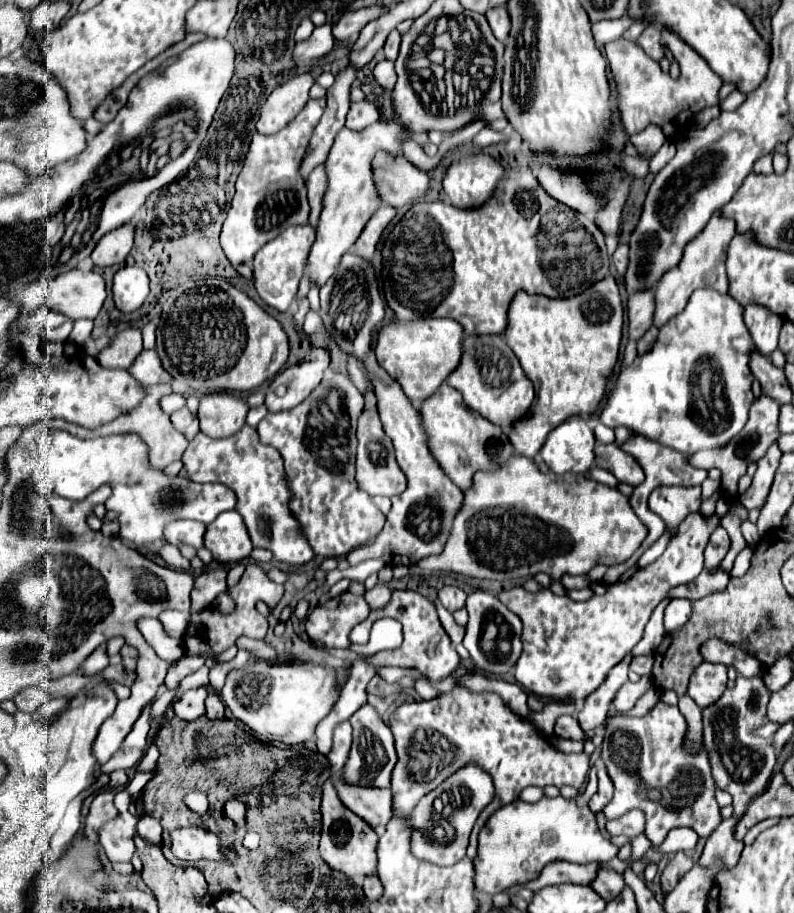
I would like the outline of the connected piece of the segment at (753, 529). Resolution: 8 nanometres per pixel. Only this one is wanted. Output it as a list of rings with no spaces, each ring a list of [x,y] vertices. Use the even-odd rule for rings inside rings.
[[[745,521],[745,523],[741,525],[741,529],[743,529],[743,537],[749,541],[749,545],[751,545],[751,547],[755,547],[755,545],[757,545],[757,541],[759,541],[757,525],[755,525],[755,523],[751,523],[751,521]]]

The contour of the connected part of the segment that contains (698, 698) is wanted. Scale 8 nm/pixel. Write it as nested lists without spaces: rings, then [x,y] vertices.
[[[703,661],[701,665],[695,667],[691,675],[687,695],[699,707],[707,707],[709,703],[713,703],[713,699],[721,697],[721,691],[725,691],[725,687],[727,687],[727,667],[721,663]]]

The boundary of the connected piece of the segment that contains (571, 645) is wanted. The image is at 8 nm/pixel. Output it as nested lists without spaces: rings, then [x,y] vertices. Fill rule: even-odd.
[[[691,513],[683,519],[677,535],[657,561],[639,567],[625,581],[607,585],[604,595],[595,594],[588,601],[559,597],[549,587],[541,587],[537,593],[525,591],[523,587],[499,591],[497,599],[517,613],[521,621],[525,621],[523,653],[515,667],[517,683],[539,697],[573,701],[581,705],[585,697],[591,695],[605,681],[607,673],[623,659],[621,651],[629,653],[639,643],[659,601],[663,601],[673,587],[697,579],[697,575],[703,571],[703,549],[709,541],[709,535],[717,527],[717,515],[705,521],[699,513]]]

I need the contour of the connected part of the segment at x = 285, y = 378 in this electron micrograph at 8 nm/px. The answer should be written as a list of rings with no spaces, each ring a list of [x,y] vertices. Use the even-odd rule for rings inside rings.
[[[325,349],[311,351],[301,363],[281,371],[267,387],[265,405],[271,413],[297,407],[317,383],[323,379],[323,371],[329,367],[329,355]]]

